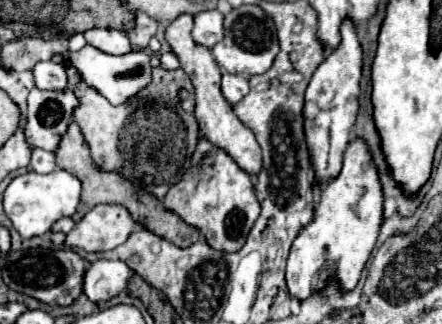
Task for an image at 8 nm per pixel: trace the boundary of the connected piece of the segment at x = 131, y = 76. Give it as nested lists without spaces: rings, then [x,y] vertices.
[[[86,45],[86,47],[82,47],[76,53],[66,53],[64,61],[74,65],[78,69],[78,73],[82,75],[82,79],[90,87],[100,91],[114,105],[124,103],[126,99],[136,95],[142,87],[146,87],[146,83],[150,83],[150,55],[144,53],[144,51],[132,51],[132,53],[120,55],[120,57],[110,57],[108,55],[108,63],[106,63],[106,53],[96,55],[96,49]]]

